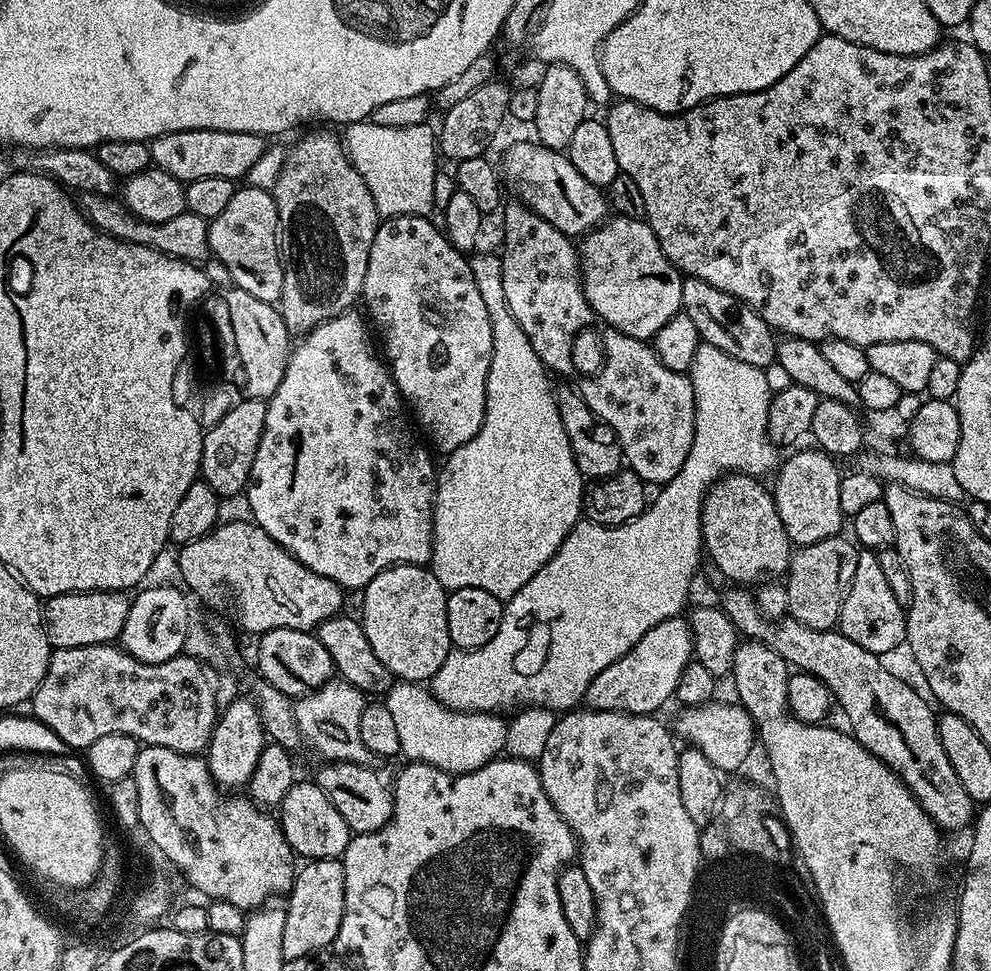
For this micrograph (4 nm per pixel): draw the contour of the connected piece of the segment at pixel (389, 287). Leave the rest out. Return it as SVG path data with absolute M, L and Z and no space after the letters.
M394 216L381 223L374 234L374 246L370 246L362 304L368 307L367 315L370 320L372 315L371 323L374 328L376 323L380 331L379 343L396 389L400 391L400 399L410 409L414 420L416 415L415 423L418 428L420 423L419 431L426 440L428 435L427 443L441 454L447 454L470 442L482 426L488 397L486 378L492 357L492 335L490 314L486 314L482 294L478 294L474 274L470 274L469 257L459 252L430 221L428 216Z

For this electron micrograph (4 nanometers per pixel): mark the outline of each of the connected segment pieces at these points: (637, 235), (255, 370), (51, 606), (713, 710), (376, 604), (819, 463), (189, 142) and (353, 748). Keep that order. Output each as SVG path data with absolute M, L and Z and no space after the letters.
M613 215L605 219L599 228L593 228L583 237L582 247L579 249L580 266L582 269L582 283L586 302L596 312L596 320L609 328L618 330L622 334L630 334L630 338L651 341L653 336L674 318L676 312L681 311L683 302L682 286L685 277L662 254L662 246L658 246L658 238L654 230L648 225L647 219L635 220L625 216Z
M232 286L223 293L222 299L232 308L232 324L236 324L236 340L240 340L240 352L244 352L244 364L248 364L248 380L252 380L252 398L267 398L278 390L278 382L282 382L282 374L288 365L290 351L290 333L282 318L279 307L270 302L262 302L262 298L254 298L254 294L246 294L246 290Z
M67 592L43 601L44 633L53 649L94 646L119 641L131 599L124 592Z
M709 702L699 704L693 708L681 707L680 713L676 716L676 728L674 724L674 732L681 741L687 742L691 747L702 750L702 754L706 754L706 758L710 758L710 762L721 773L736 772L748 760L748 755L752 752L752 747L757 747L758 737L756 735L756 723L752 721L751 714L740 707L739 703L732 704L716 704L717 702Z
M396 564L375 576L362 589L362 596L364 605L358 611L358 619L364 626L370 650L374 650L374 658L378 658L397 681L431 681L454 647L446 622L448 592L442 582L438 582L427 567Z
M815 446L801 447L788 461L779 465L775 473L776 485L770 491L778 506L778 518L782 518L782 526L786 526L786 534L793 545L822 542L822 538L841 535L846 517L842 510L842 502L838 498L838 486L842 468L828 453Z
M182 130L163 132L151 141L151 163L181 182L198 178L230 178L239 181L247 177L250 166L258 162L266 147L265 137L230 130Z
M327 680L316 692L309 692L295 701L298 730L305 745L309 744L316 752L324 755L328 762L350 762L351 764L373 763L374 757L362 743L361 719L366 703L365 693L345 680Z

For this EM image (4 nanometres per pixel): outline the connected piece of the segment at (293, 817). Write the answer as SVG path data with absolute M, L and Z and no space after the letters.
M301 779L286 790L286 798L278 806L278 823L284 832L286 842L292 847L297 857L304 856L305 861L335 860L343 857L349 840L354 833L349 828L346 818L338 814L334 802L326 798L324 791L311 779Z

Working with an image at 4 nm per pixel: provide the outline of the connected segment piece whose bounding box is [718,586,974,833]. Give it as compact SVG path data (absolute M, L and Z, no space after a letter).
M728 586L721 594L718 604L728 615L730 622L734 622L741 637L759 640L771 651L777 652L793 669L809 672L826 685L838 708L844 711L844 716L848 719L850 735L862 746L866 746L866 750L870 750L874 758L886 762L886 766L890 766L890 770L898 774L900 781L916 795L922 810L926 810L926 814L936 823L937 828L945 833L960 832L973 823L974 801L970 794L966 794L958 774L954 774L954 766L950 766L946 750L942 750L942 738L938 738L936 726L938 716L937 713L932 713L933 705L927 699L924 701L902 677L895 676L883 664L885 661L881 657L875 656L870 650L862 650L858 642L850 642L850 638L846 638L839 630L810 630L810 626L802 626L802 622L789 615L779 618L765 616L755 595L744 586Z

